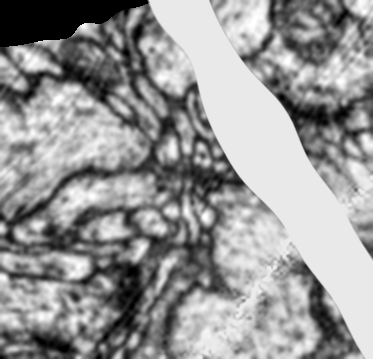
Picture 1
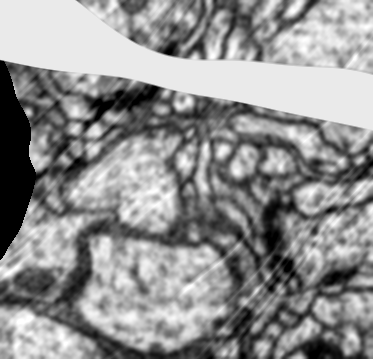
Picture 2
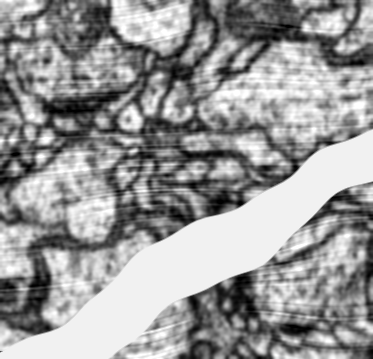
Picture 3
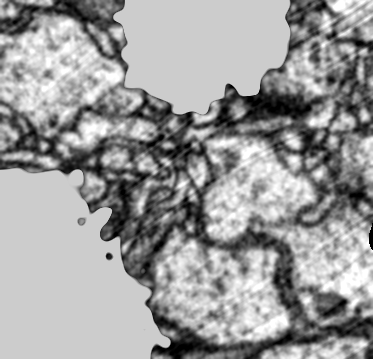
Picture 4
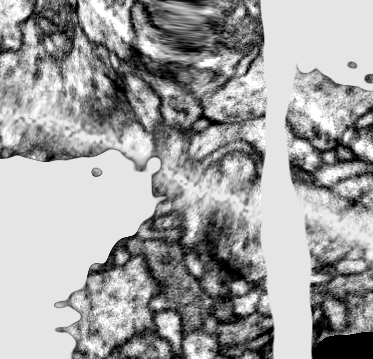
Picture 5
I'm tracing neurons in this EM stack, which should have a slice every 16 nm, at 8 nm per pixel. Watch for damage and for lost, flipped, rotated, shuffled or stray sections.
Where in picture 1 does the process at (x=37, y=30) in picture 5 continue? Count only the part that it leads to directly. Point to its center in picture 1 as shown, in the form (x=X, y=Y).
(x=319, y=68)

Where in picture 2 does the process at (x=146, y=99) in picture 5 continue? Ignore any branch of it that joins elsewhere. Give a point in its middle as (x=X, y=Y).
(x=221, y=23)

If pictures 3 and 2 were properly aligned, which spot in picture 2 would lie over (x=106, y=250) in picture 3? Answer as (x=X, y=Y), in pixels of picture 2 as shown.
(x=161, y=246)

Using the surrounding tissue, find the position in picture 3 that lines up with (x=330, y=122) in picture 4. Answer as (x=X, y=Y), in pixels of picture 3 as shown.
(x=22, y=116)

